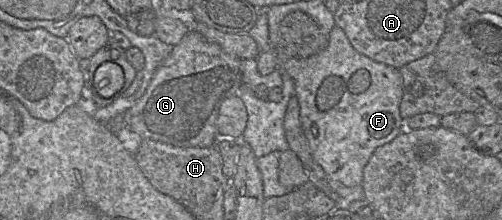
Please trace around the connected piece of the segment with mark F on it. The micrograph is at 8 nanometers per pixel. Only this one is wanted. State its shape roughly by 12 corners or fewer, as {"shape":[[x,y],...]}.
{"shape":[[337,25],[291,57],[301,123],[330,181],[361,185],[406,130],[399,69]]}

